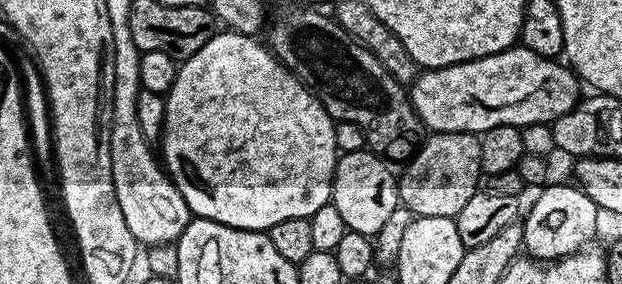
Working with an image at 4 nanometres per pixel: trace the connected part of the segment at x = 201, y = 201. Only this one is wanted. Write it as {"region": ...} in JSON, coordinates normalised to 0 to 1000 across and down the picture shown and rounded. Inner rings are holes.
{"region":[[[350,113],[339,141],[333,141],[333,155],[326,155],[326,169],[320,169],[320,183],[314,183],[314,197],[296,208],[286,229],[281,296],[272,313],[272,327],[264,335],[265,437],[259,447],[256,542],[262,560],[265,609],[272,616],[281,662],[288,662],[294,704],[301,704],[305,757],[346,775],[352,789],[386,810],[429,817],[442,789],[449,789],[449,775],[497,771],[506,746],[513,746],[513,732],[531,722],[535,690],[535,613],[542,599],[545,532],[539,507],[537,419],[519,384],[508,331],[445,208],[431,158],[418,162],[413,148],[416,144],[412,130],[376,113]]]}

